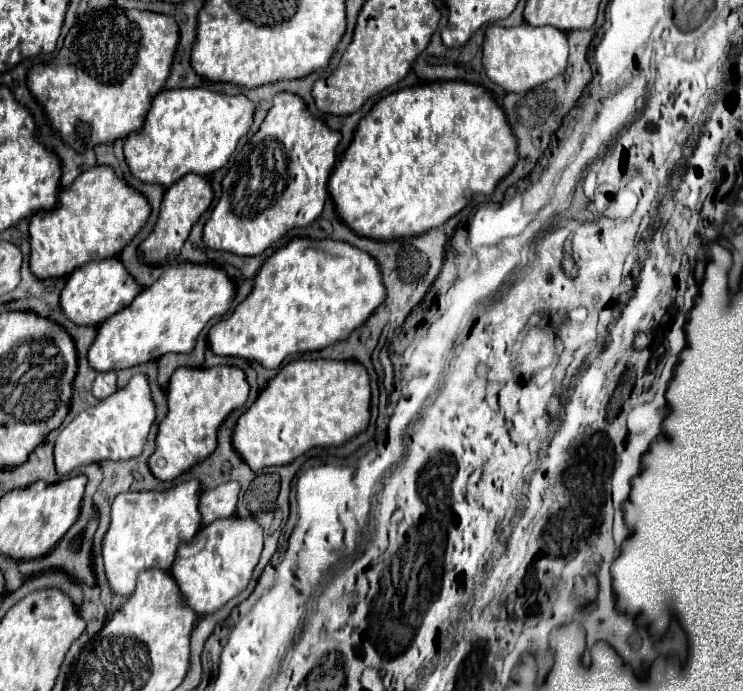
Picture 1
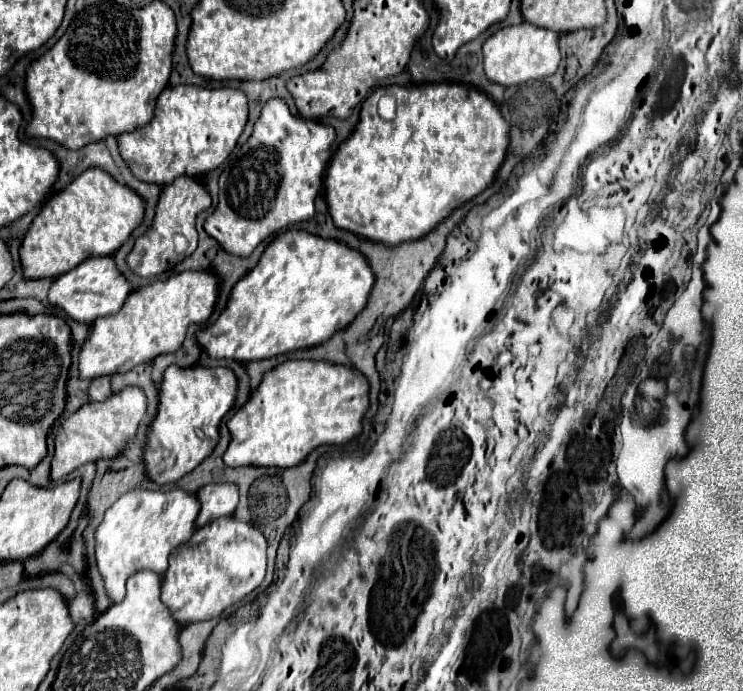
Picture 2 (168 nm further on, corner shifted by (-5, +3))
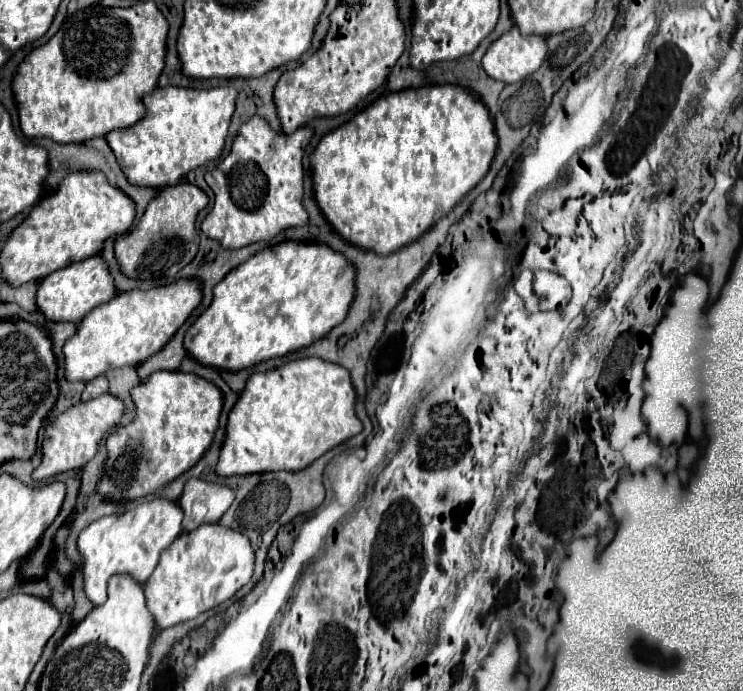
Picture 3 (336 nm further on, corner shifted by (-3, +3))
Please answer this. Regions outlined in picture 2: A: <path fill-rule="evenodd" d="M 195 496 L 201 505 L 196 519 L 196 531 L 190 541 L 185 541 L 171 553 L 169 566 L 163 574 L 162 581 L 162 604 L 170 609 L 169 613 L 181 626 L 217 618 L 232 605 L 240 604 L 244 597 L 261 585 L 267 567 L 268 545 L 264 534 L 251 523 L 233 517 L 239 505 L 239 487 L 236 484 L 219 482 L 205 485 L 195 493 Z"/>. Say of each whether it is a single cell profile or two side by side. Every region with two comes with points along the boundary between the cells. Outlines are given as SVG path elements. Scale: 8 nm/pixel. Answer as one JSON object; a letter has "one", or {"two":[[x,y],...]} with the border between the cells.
{"A":{"two":[[232,516],[219,516],[197,528]]}}

